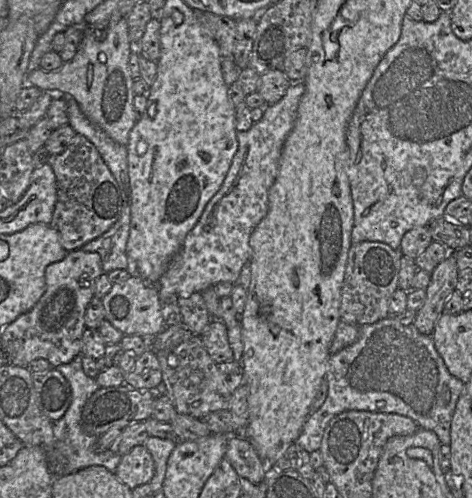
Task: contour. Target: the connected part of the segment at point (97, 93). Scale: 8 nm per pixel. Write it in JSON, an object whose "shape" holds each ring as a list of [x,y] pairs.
{"shape":[[[122,17],[114,26],[106,28],[104,40],[98,41],[93,36],[83,36],[71,61],[50,72],[40,68],[27,72],[26,82],[44,93],[50,93],[53,99],[71,96],[87,118],[114,141],[126,146],[129,133],[136,124],[133,104],[135,94],[129,69],[133,45],[129,39],[126,17]]]}

